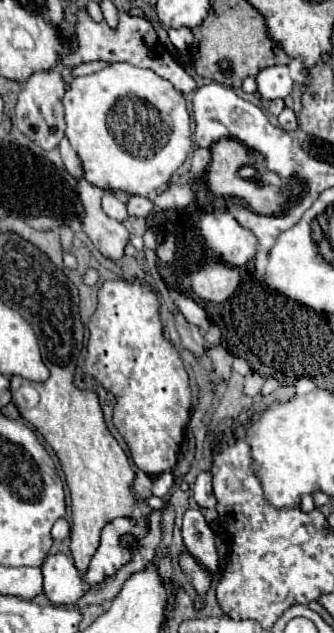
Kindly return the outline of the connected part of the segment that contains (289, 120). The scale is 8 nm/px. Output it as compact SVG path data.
M284 108L278 116L278 122L284 130L296 130L296 114L292 108Z

